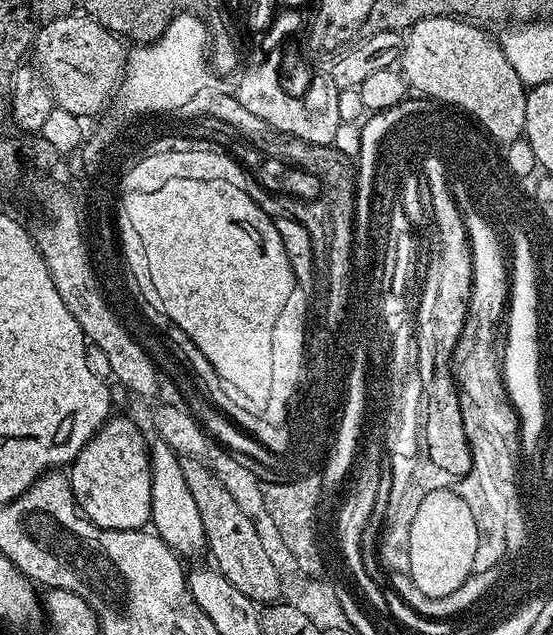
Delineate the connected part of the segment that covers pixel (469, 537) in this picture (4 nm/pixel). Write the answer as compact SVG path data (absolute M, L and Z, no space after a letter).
M453 490L429 492L417 501L415 518L408 521L409 573L422 596L430 601L444 601L452 592L459 590L467 577L477 568L477 530L471 509Z

